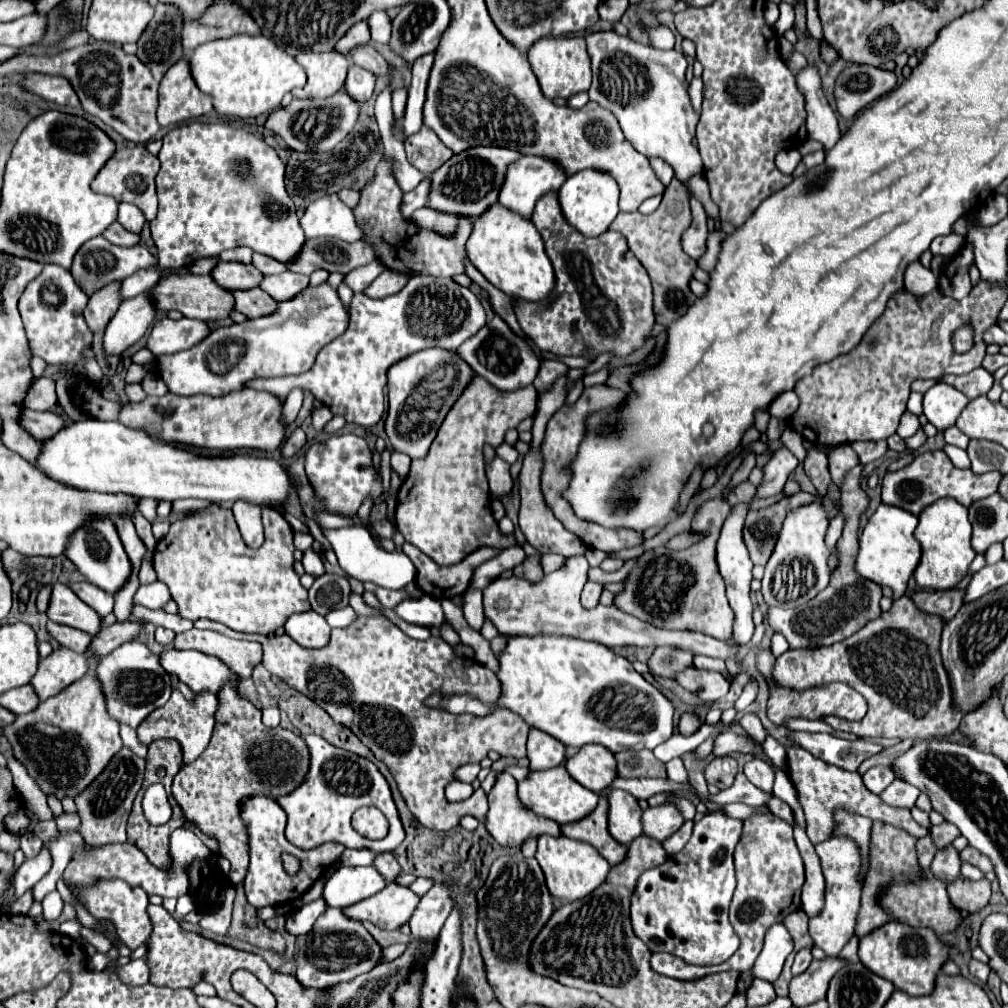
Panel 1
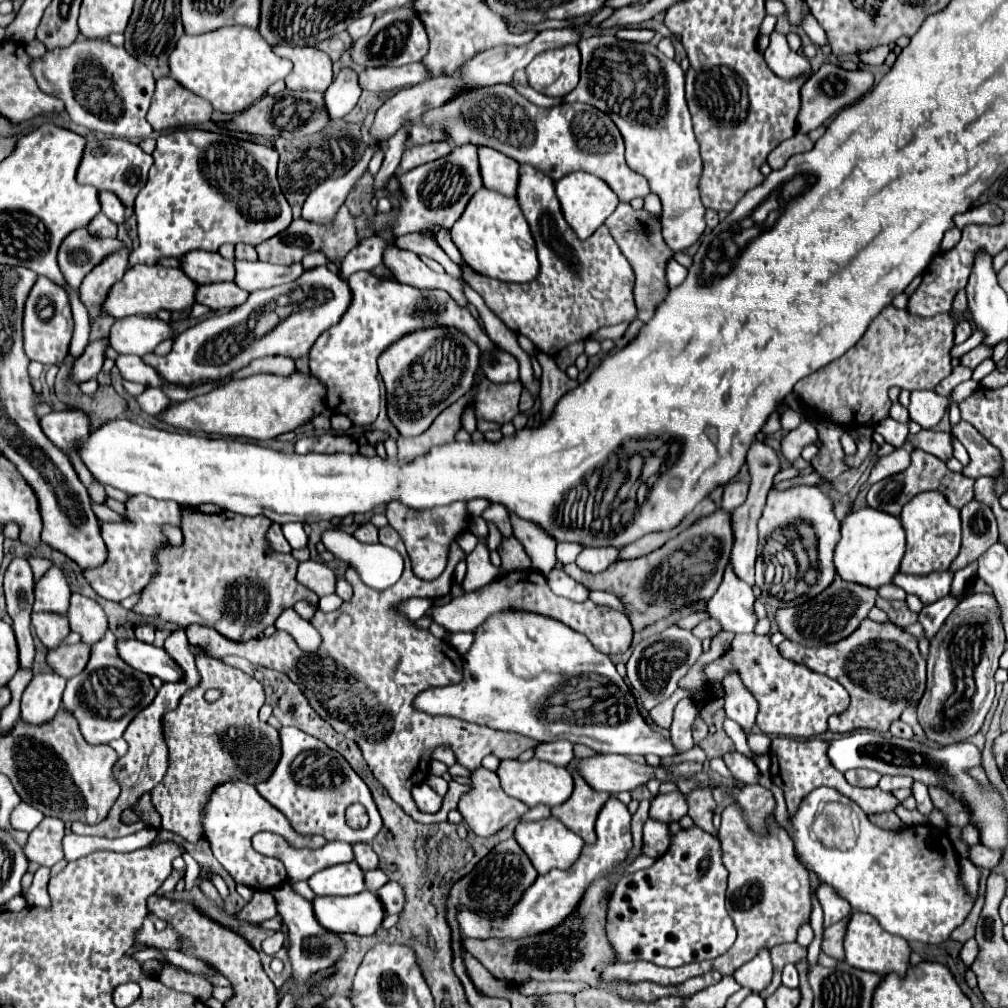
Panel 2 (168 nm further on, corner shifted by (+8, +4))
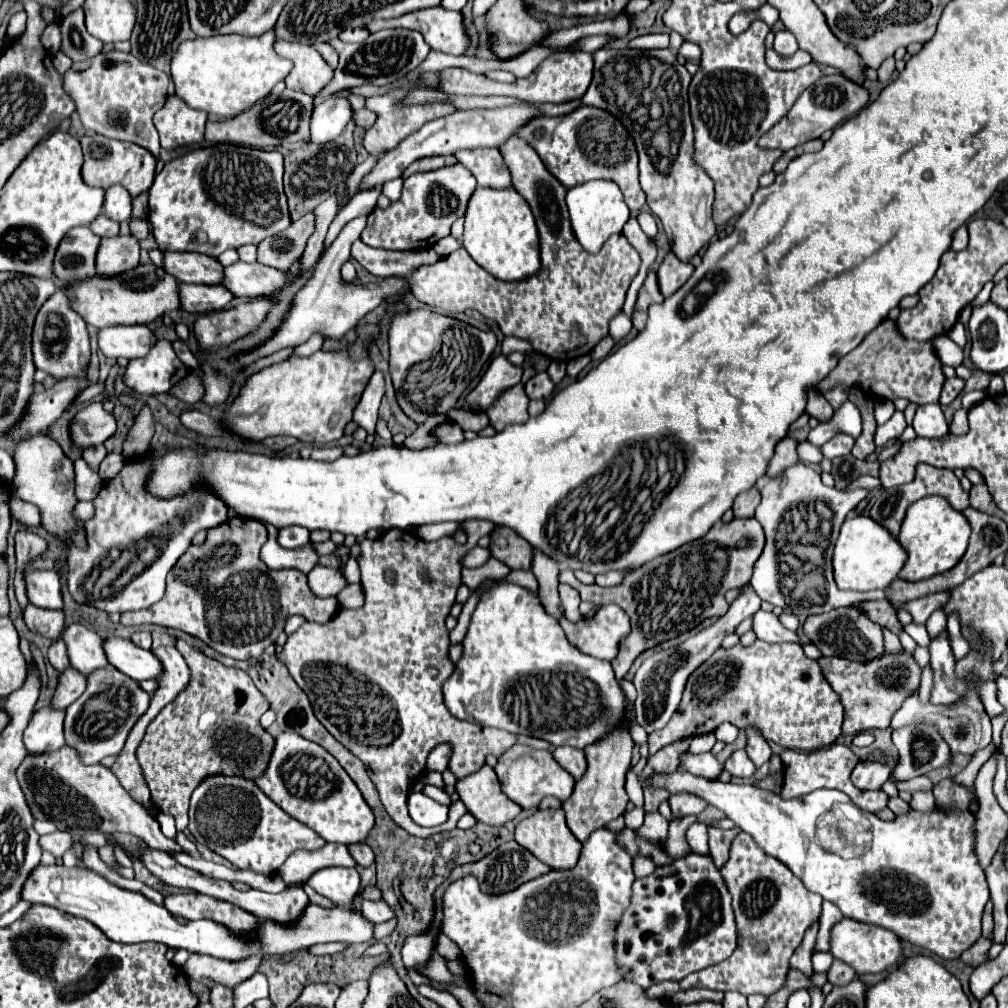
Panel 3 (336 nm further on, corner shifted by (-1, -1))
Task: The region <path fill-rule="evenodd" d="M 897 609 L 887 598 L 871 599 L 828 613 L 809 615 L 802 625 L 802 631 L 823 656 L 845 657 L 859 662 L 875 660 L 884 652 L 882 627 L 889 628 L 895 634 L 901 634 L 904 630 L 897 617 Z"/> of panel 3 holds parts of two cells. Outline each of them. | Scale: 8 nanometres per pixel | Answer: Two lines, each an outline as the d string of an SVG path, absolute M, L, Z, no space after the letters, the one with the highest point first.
M887 598L871 599L860 602L859 605L873 622L879 624L879 627L889 628L895 634L901 634L904 630L904 626L901 625L897 617L898 607L891 604Z
M859 604L840 607L824 614L809 615L802 625L802 631L823 656L845 657L863 662L875 660L884 652L882 627L873 622Z

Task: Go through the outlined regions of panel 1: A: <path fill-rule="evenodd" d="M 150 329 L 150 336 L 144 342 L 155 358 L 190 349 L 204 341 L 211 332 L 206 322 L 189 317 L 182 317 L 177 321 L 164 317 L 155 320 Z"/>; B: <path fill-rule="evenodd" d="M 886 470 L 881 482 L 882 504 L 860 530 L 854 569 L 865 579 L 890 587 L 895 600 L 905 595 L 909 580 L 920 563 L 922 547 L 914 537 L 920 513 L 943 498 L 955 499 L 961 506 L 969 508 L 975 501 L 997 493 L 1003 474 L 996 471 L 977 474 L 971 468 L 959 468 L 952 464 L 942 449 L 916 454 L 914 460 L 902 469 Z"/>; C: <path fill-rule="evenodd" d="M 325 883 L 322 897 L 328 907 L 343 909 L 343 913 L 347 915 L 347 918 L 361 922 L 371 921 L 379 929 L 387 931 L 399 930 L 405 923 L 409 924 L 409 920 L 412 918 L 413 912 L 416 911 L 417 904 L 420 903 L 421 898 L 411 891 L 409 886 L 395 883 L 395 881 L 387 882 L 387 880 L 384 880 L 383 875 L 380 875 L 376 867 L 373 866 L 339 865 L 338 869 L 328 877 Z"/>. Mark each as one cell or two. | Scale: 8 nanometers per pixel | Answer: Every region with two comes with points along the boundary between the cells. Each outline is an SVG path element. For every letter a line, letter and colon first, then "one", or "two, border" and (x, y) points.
A: one
B: two, border (882, 503), (900, 506), (918, 516)
C: two, border (387, 882), (381, 890), (343, 909)

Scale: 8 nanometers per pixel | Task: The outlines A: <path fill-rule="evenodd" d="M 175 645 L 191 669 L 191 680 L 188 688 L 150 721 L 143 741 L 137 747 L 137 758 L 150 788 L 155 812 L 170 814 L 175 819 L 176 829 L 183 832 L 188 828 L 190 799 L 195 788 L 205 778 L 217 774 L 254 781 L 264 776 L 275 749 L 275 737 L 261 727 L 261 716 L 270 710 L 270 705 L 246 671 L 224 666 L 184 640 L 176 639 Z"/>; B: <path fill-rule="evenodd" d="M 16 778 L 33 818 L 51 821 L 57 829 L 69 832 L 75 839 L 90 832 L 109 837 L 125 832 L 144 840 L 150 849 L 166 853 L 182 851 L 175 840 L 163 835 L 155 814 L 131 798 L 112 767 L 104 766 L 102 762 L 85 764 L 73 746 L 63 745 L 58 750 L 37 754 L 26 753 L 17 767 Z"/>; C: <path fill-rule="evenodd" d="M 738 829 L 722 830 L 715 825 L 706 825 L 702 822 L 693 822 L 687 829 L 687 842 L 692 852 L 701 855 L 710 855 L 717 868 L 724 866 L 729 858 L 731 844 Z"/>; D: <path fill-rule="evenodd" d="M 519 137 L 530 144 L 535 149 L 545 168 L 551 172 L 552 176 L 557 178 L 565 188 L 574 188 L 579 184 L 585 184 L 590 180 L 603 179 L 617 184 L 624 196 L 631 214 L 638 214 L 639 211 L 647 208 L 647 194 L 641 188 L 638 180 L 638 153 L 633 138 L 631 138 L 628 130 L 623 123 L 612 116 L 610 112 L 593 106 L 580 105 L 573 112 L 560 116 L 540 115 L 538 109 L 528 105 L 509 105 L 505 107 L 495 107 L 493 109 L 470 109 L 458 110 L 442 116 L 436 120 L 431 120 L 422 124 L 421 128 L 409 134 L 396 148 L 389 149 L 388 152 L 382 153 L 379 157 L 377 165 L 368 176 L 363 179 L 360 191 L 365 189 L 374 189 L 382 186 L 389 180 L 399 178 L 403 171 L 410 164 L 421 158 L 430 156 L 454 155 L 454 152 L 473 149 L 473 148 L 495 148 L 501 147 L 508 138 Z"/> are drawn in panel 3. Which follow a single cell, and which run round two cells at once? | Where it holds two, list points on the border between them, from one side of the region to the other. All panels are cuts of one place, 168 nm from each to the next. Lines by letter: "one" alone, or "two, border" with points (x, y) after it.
A: one
B: one
C: two, border (707, 825), (707, 845), (710, 854)
D: two, border (540, 115), (534, 115), (526, 121), (514, 133), (514, 136)

